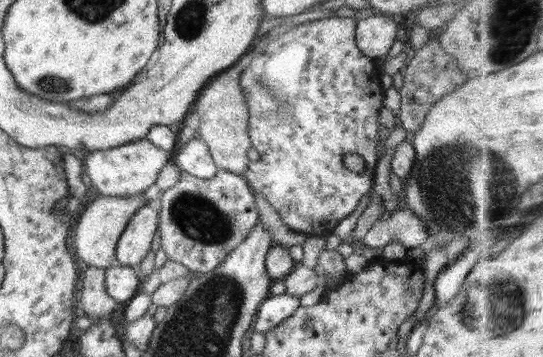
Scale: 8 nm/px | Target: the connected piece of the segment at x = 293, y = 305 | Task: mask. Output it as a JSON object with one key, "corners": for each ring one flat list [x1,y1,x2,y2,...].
{"corners":[[289,293,274,295,266,298,256,312,254,321,255,331,264,333,280,325,300,307,300,298,292,297]]}

